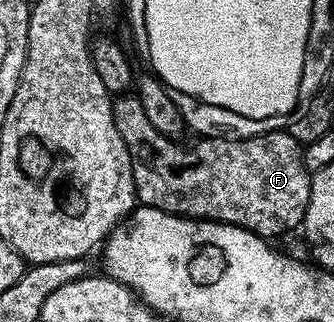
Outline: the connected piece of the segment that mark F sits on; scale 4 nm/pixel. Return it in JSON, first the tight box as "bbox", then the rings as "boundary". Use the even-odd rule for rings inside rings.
{"bbox":[112,95,312,239],"boundary":[[[118,95],[113,98],[113,103],[112,119],[116,123],[116,131],[120,131],[120,139],[124,139],[124,147],[128,147],[128,159],[132,159],[134,196],[142,205],[181,217],[194,217],[197,221],[239,225],[267,239],[275,239],[289,229],[297,230],[306,218],[312,174],[302,158],[303,146],[292,139],[289,131],[273,129],[255,137],[198,139],[195,145],[181,145],[181,140],[166,137],[148,123],[148,115],[144,115],[142,100],[137,95]]]}

